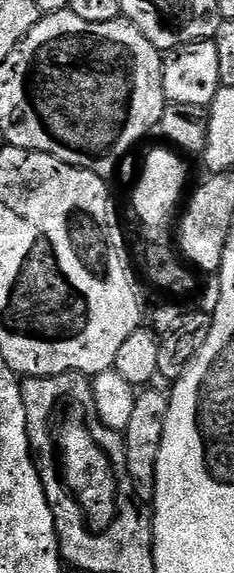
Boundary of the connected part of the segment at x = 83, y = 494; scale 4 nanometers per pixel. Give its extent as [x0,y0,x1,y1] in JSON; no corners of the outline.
[57,419,119,532]

